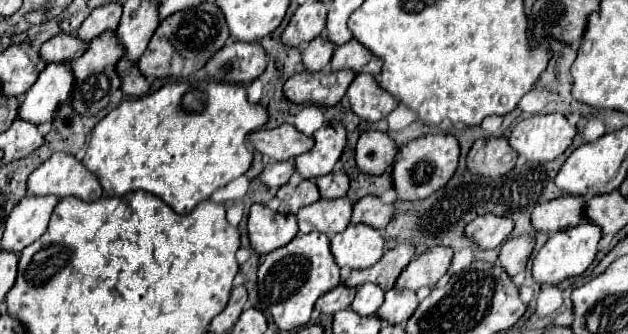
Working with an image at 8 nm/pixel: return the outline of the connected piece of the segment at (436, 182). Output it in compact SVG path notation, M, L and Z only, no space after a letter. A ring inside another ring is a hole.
M429 134L403 146L393 164L393 188L399 200L423 200L437 192L455 174L459 162L459 140L451 134Z

